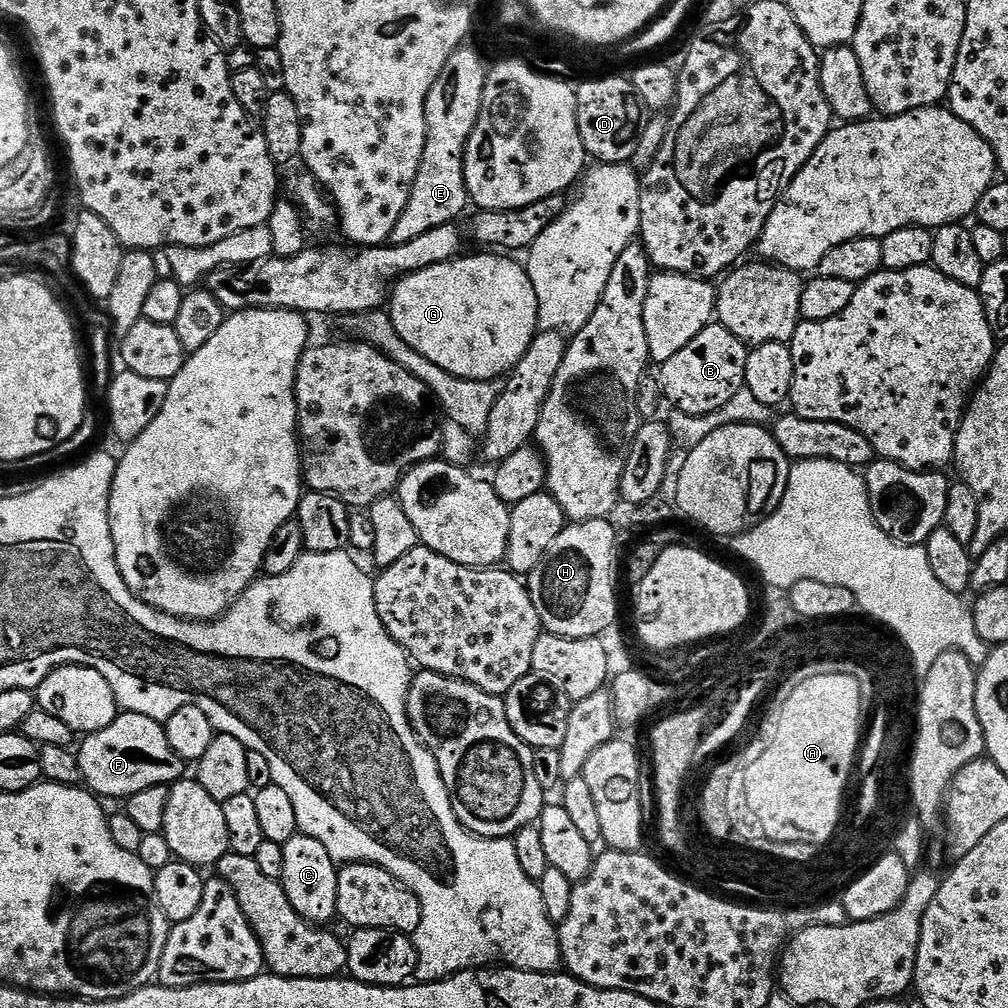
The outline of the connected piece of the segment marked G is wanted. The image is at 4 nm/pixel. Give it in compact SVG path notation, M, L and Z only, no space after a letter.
M508 254L461 255L445 264L411 272L396 281L390 292L390 315L398 334L418 354L430 358L458 378L471 380L498 380L507 377L526 354L536 336L538 325L538 298L530 286L527 267Z

